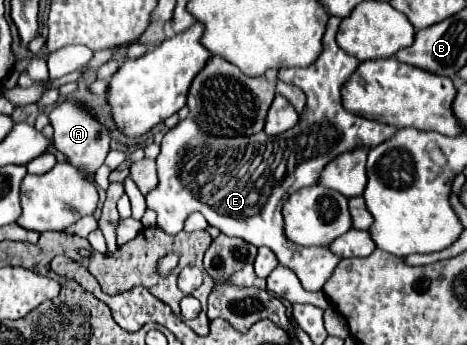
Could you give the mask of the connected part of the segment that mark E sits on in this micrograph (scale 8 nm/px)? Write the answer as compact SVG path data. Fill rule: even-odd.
M331 17L323 35L323 51L315 63L305 69L281 69L279 79L297 85L307 95L307 105L299 117L299 123L275 137L257 133L251 137L207 137L195 129L195 121L189 117L169 129L161 141L161 153L157 157L159 185L145 197L147 207L157 213L157 225L177 235L183 229L183 221L189 213L199 211L205 215L211 227L217 227L229 237L239 237L257 247L269 247L283 267L289 267L299 277L305 291L321 291L325 281L341 257L333 255L329 247L303 249L291 245L283 237L281 207L287 197L301 189L315 185L323 165L337 155L351 151L359 145L375 147L391 139L397 129L377 121L369 121L359 115L351 115L341 105L341 85L357 69L359 61L343 53L335 43L335 33L341 19Z

